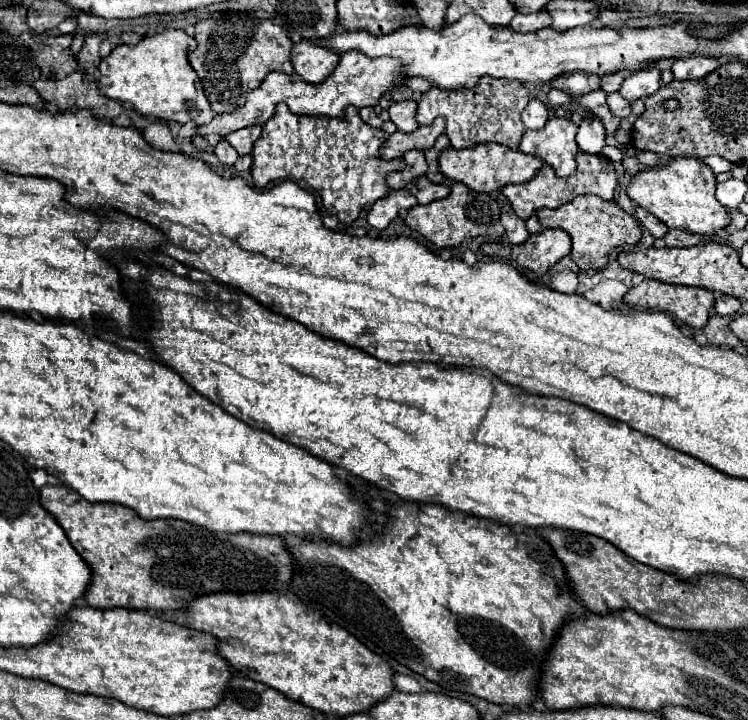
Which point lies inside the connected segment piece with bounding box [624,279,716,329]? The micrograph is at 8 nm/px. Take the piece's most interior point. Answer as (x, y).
(692, 305)

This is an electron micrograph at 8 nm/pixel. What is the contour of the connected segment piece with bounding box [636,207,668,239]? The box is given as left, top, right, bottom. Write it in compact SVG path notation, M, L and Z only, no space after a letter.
M636 207L636 219L638 219L638 221L656 237L656 239L664 237L666 231L668 231L668 227L666 227L662 221L658 221L652 213L648 213L648 211L642 209L642 207Z

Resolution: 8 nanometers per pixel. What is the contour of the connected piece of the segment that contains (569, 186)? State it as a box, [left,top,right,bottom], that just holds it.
[502,153,616,219]

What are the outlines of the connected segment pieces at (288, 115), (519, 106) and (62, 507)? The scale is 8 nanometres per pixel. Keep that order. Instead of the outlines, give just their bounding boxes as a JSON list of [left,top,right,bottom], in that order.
[[252,103,404,225],[416,77,530,149],[40,485,294,609]]

